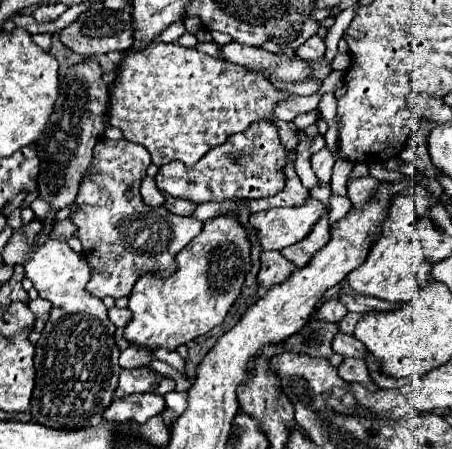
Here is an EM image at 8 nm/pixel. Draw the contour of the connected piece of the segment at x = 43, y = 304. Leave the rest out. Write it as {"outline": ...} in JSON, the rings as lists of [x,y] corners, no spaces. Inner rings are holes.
{"outline":[[[37,297],[35,301],[31,301],[31,303],[29,303],[29,309],[37,313],[37,321],[35,321],[35,331],[39,333],[39,331],[43,329],[45,321],[49,319],[49,309],[51,309],[51,303],[49,303],[49,301],[45,301],[45,299],[41,299],[41,297]]]}

